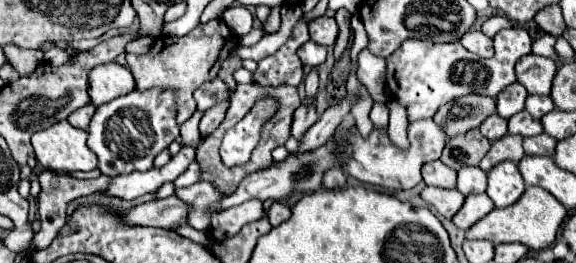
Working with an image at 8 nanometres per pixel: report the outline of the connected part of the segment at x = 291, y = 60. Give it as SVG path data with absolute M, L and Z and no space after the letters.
M299 18L299 24L291 30L289 40L279 48L279 52L259 60L257 70L253 72L253 82L259 86L299 86L303 82L303 64L297 56L297 48L309 40L307 32L309 20Z

